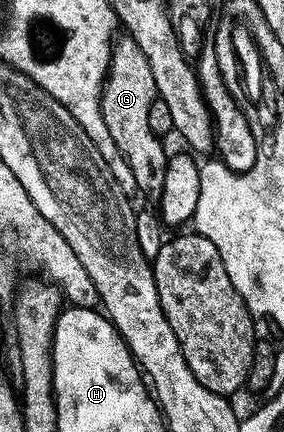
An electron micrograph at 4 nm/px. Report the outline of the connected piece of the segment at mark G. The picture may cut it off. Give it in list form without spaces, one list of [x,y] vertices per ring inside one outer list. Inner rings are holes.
[[[128,36],[120,38],[113,43],[106,81],[102,84],[104,124],[108,126],[108,136],[112,136],[112,144],[116,144],[120,156],[124,156],[124,164],[128,164],[133,185],[138,185],[152,200],[158,200],[164,188],[168,151],[162,147],[163,139],[154,134],[148,124],[148,111],[158,97],[156,80],[152,80],[152,68],[148,68],[148,60],[144,60],[144,52],[140,52],[136,40]]]

